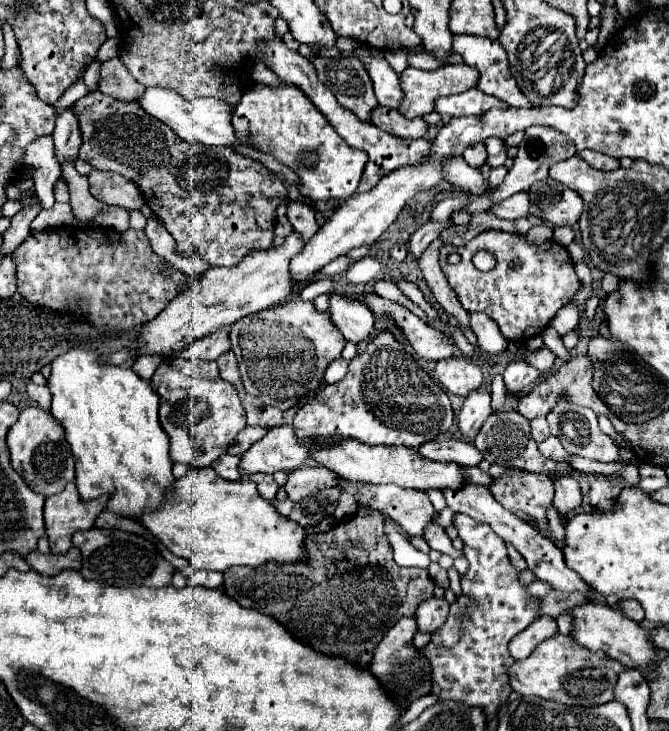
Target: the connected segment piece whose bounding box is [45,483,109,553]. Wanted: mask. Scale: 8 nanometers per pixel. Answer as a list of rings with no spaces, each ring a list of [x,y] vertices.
[[[75,483],[65,485],[61,493],[49,495],[45,499],[45,529],[51,543],[51,553],[67,553],[71,547],[71,535],[79,529],[91,529],[107,501],[109,495],[93,501],[81,501]]]

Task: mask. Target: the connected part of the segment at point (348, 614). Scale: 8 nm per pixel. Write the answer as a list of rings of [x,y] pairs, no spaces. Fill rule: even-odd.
[[[359,509],[355,515],[337,521],[329,533],[313,533],[305,537],[305,559],[293,563],[267,561],[259,567],[233,567],[223,573],[223,591],[241,607],[257,609],[283,623],[297,639],[327,655],[343,655],[359,667],[367,667],[375,645],[385,631],[403,615],[413,615],[423,599],[433,597],[433,579],[425,569],[399,567],[393,561],[393,549],[383,533],[385,517],[373,509]]]

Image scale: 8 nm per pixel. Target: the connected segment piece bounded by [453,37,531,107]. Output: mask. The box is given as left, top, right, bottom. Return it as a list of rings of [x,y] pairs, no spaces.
[[[453,37],[453,53],[459,53],[463,61],[479,71],[477,79],[477,89],[481,89],[485,95],[493,95],[501,101],[505,101],[511,107],[531,107],[527,97],[519,91],[507,63],[507,53],[501,49],[501,43],[497,39],[487,39],[487,37]]]

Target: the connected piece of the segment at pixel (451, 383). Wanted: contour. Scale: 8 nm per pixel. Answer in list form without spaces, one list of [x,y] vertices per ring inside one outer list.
[[[451,357],[437,361],[435,375],[448,392],[459,397],[467,397],[471,391],[483,385],[481,367],[465,357]]]

